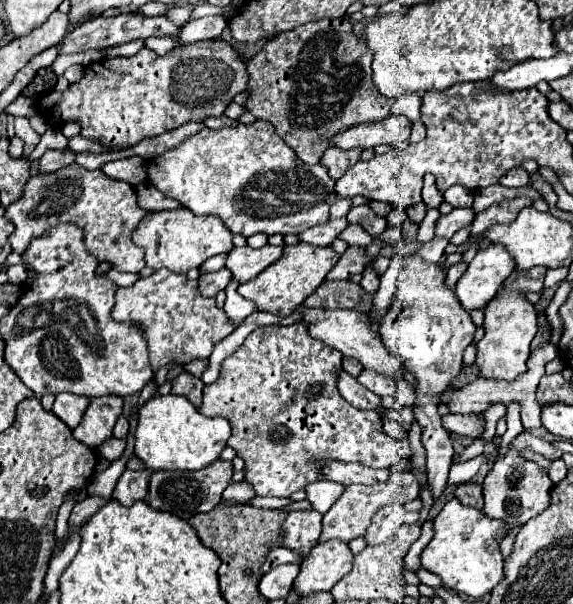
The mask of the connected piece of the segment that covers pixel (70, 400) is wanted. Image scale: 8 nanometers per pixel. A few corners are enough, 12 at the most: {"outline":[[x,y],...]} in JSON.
{"outline":[[61,393],[55,397],[53,413],[71,429],[91,399]]}

